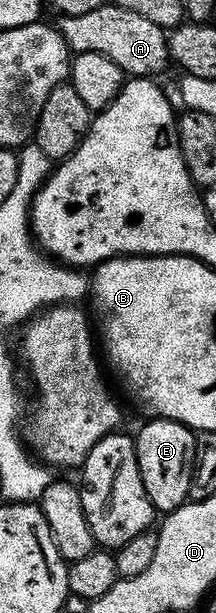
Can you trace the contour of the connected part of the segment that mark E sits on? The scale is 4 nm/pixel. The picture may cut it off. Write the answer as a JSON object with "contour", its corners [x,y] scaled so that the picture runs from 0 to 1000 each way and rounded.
{"contour":[[[704,680],[690,685],[690,690],[648,705],[625,705],[620,710],[630,718],[630,750],[639,752],[639,765],[657,772],[657,791],[727,835],[819,834],[847,821],[875,819],[870,799],[889,790],[889,765],[917,741],[907,728],[912,705],[894,698],[866,697],[856,690],[829,690],[801,684]]]}

